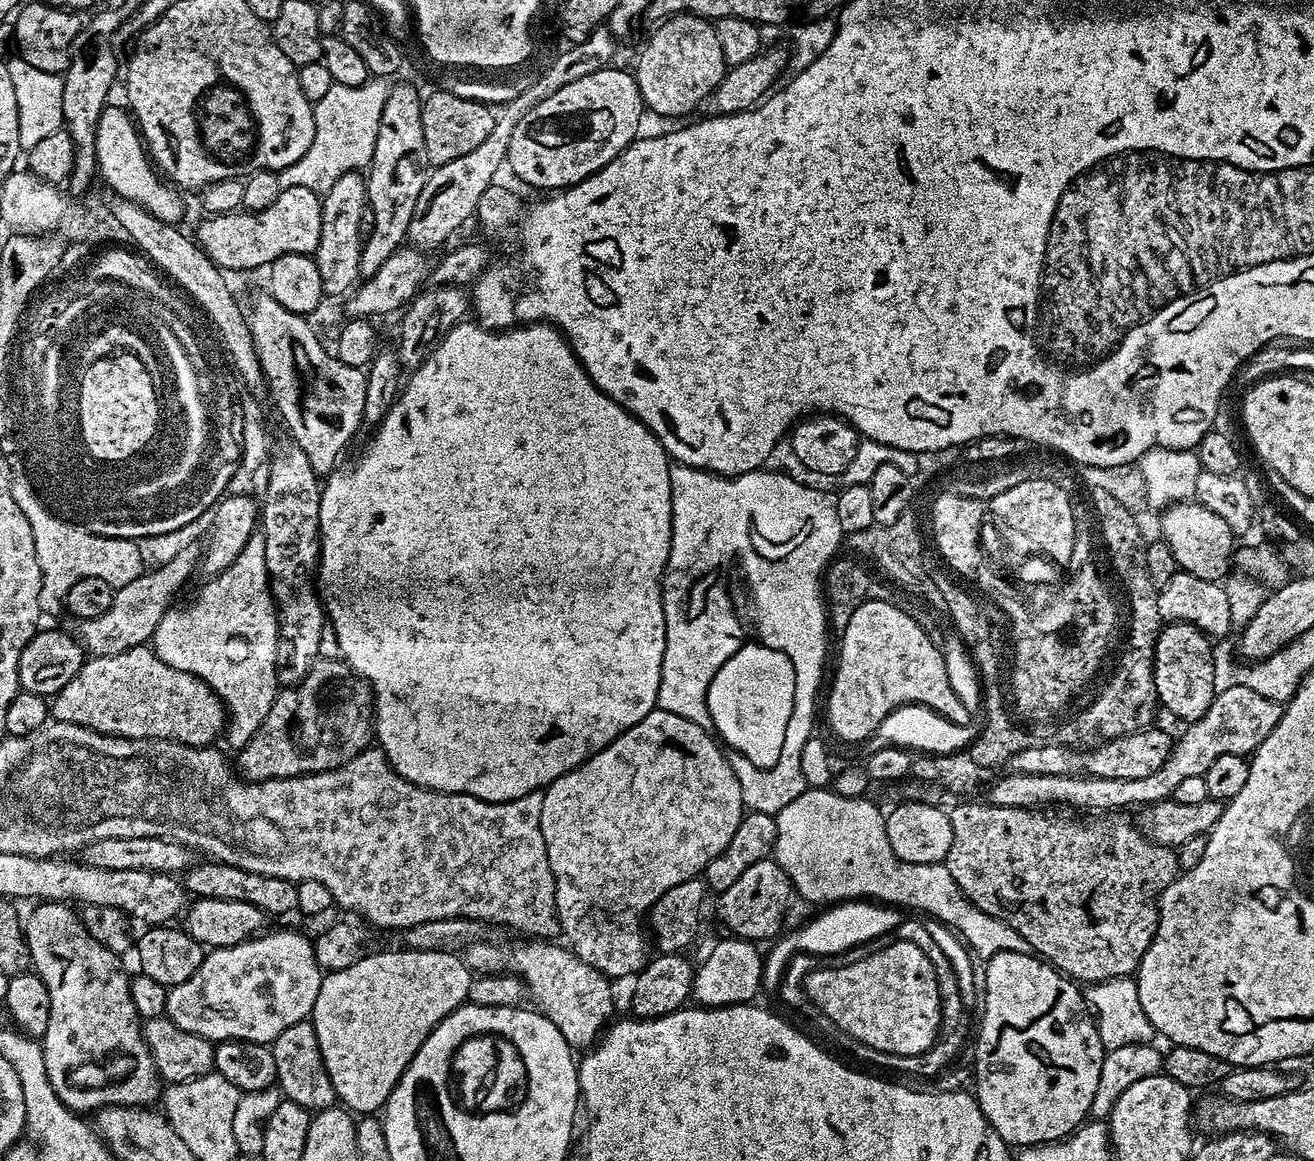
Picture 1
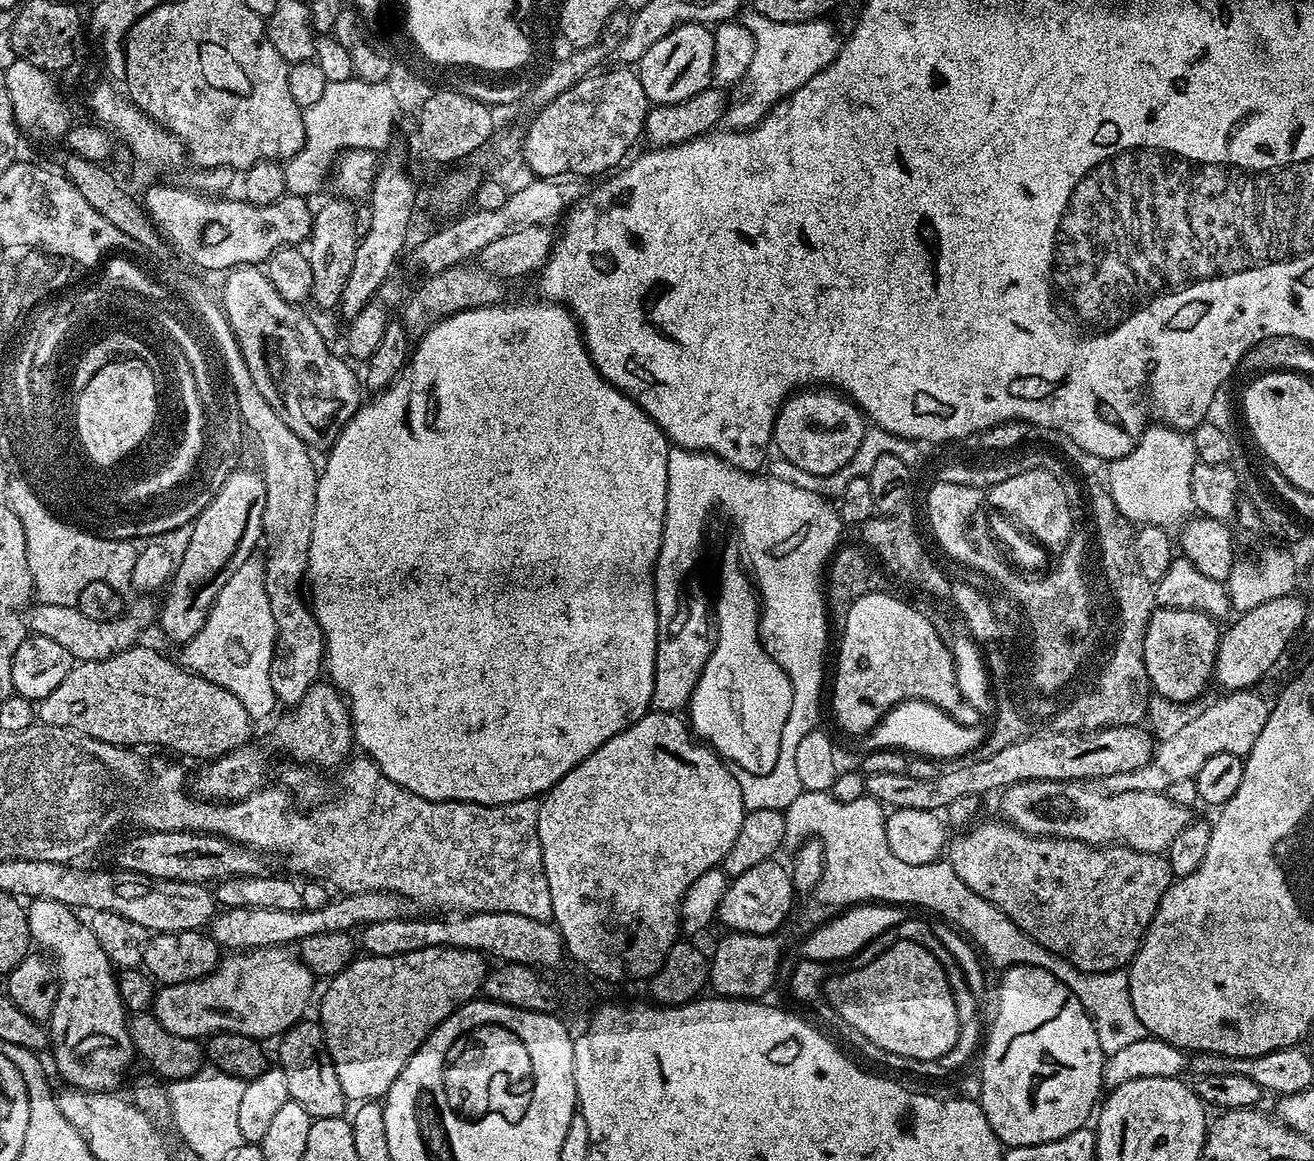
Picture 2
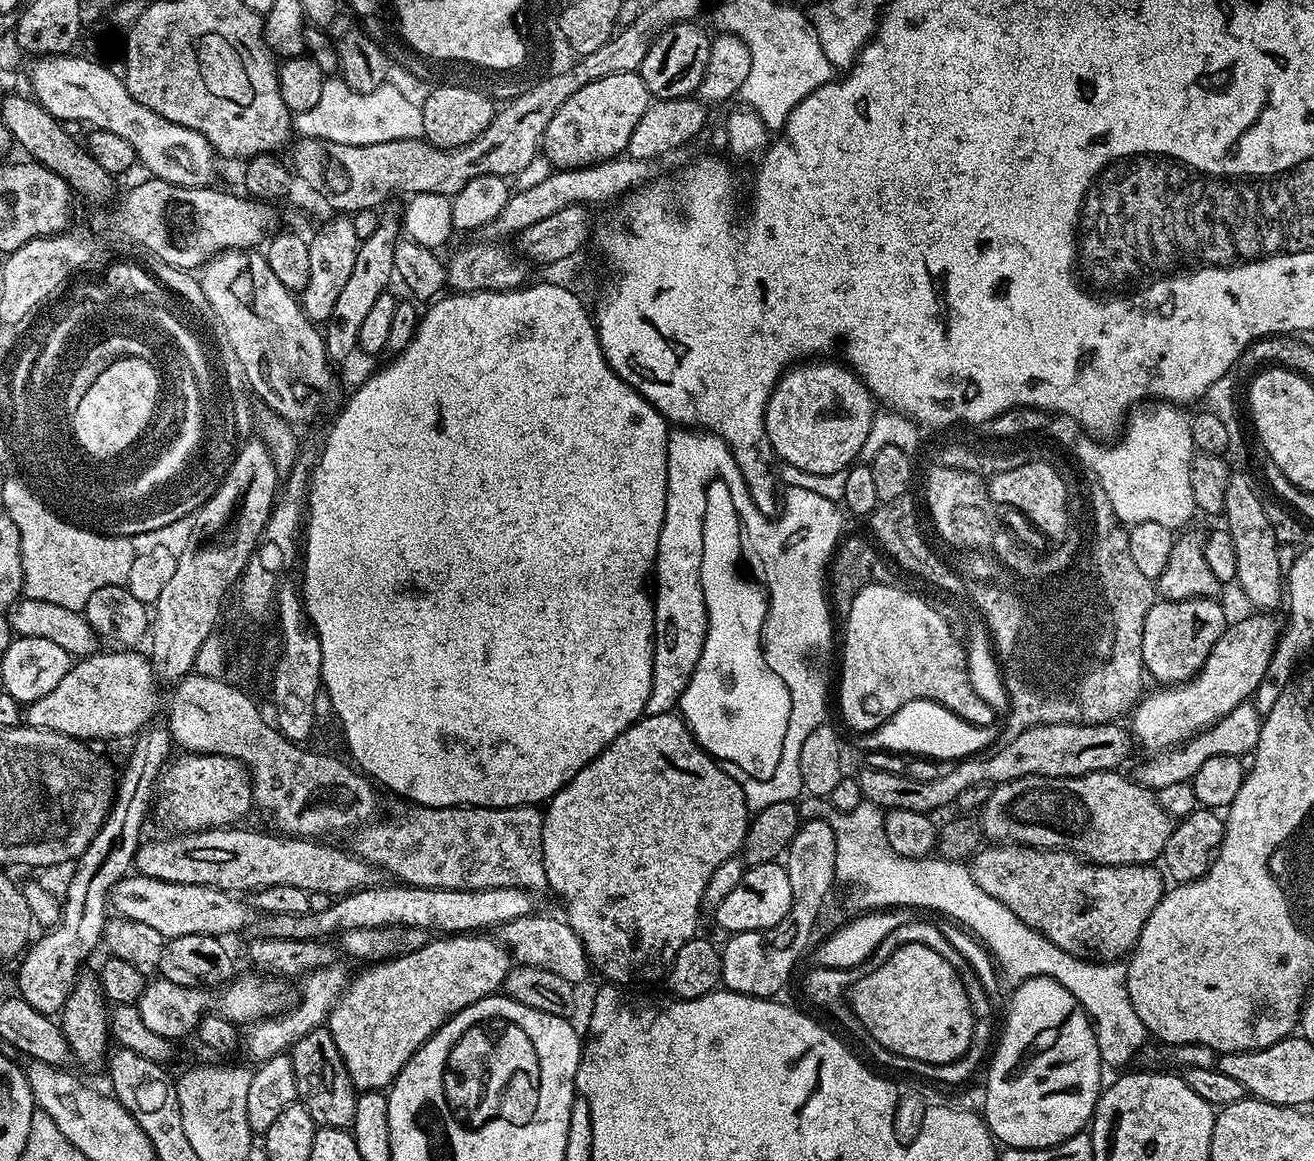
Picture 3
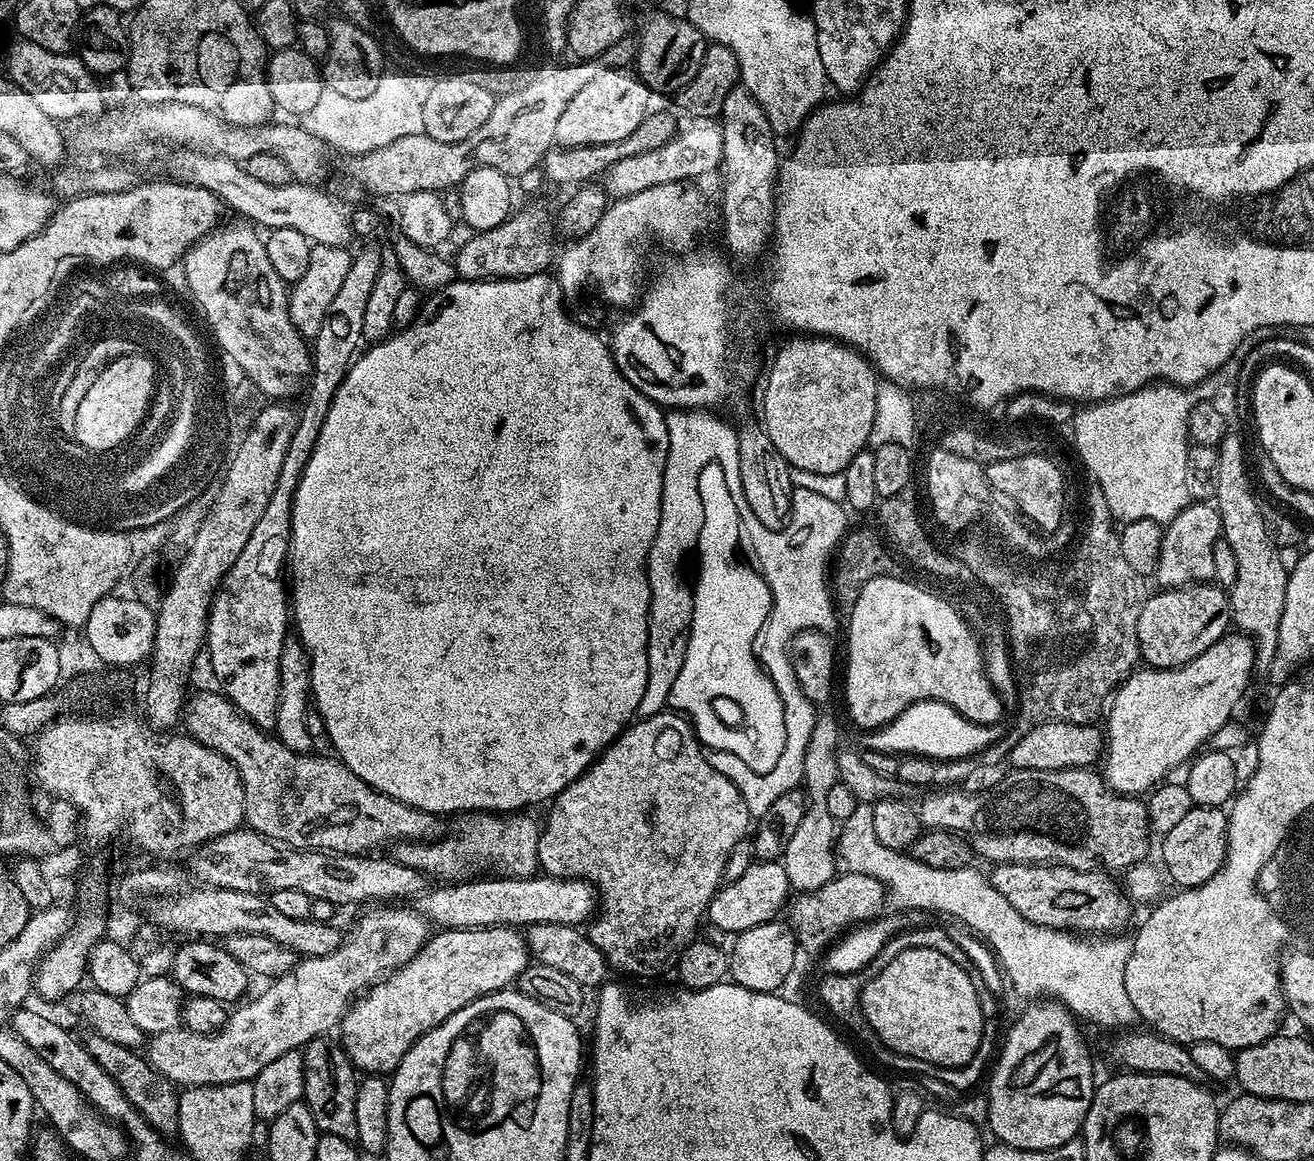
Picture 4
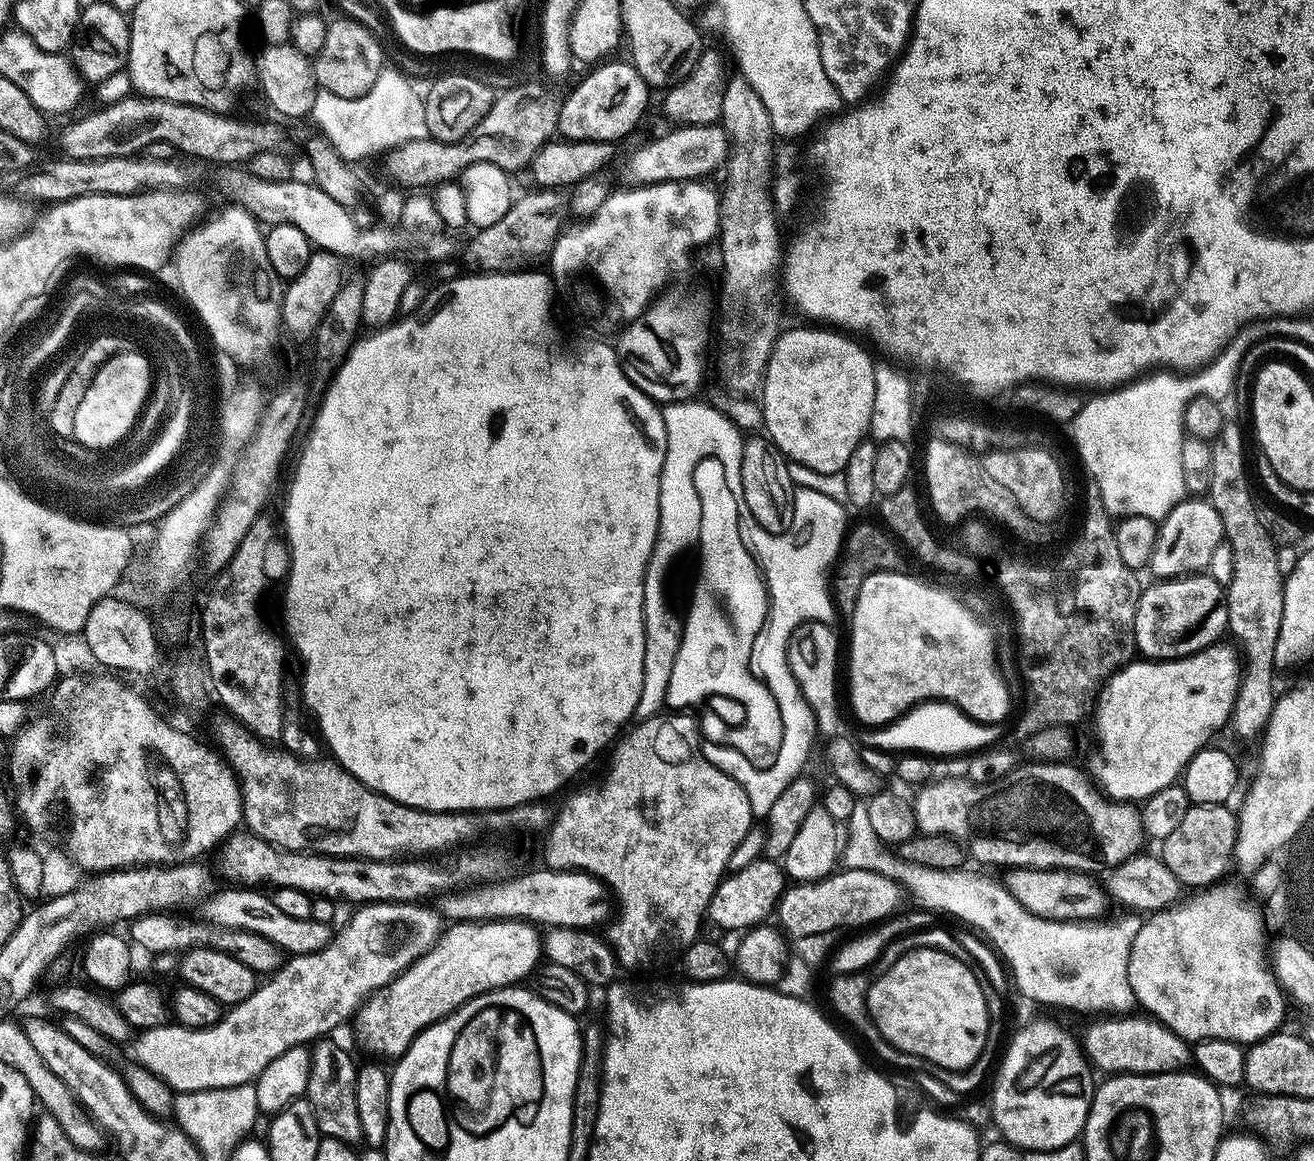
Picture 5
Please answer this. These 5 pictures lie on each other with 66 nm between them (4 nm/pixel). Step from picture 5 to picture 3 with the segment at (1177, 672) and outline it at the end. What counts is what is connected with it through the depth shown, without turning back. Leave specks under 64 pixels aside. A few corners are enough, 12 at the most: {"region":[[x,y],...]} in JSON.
{"region":[[1241,615],[1185,684],[1141,695],[1130,732],[1165,752],[1255,696],[1282,631]]}

